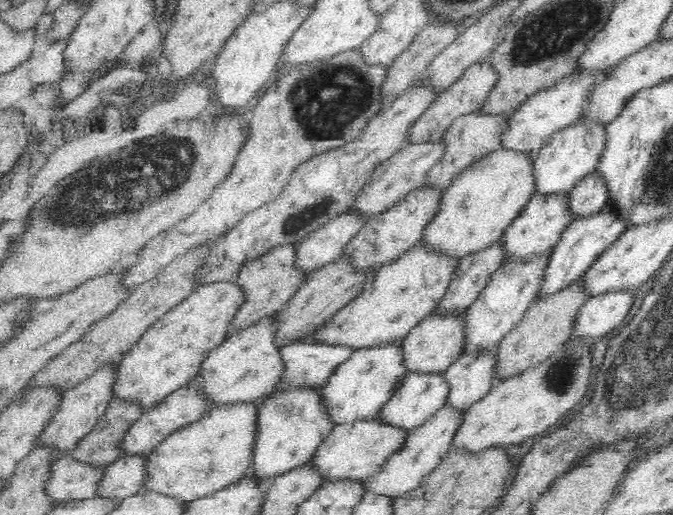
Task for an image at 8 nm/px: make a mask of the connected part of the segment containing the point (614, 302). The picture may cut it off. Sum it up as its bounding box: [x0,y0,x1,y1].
[570,292,635,340]

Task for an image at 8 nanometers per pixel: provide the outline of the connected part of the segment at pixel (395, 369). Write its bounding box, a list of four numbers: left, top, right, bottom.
[318,343,408,425]

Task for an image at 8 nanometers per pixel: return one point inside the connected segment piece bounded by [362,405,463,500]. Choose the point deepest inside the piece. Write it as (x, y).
(403, 470)

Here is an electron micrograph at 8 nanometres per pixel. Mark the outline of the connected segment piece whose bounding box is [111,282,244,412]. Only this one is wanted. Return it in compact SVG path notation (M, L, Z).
M214 282L196 286L180 304L176 304L170 312L158 318L140 336L138 342L123 352L120 362L113 365L116 374L113 375L111 382L112 398L136 402L144 412L157 405L165 396L180 390L186 384L191 384L202 370L204 357L226 340L229 335L230 320L242 302L244 302L243 294L235 282Z

